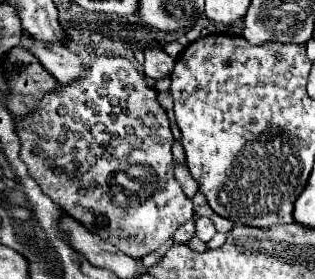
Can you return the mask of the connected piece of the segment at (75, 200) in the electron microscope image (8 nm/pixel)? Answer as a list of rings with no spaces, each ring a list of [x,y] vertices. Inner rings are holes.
[[[97,56],[93,60],[93,66],[87,70],[87,76],[83,80],[77,80],[69,86],[59,86],[59,92],[53,96],[45,96],[39,104],[39,110],[33,112],[31,116],[27,116],[25,120],[17,120],[17,134],[21,140],[21,160],[27,164],[29,168],[29,176],[41,186],[41,190],[59,206],[63,206],[67,210],[67,214],[71,218],[75,218],[77,222],[81,222],[89,232],[97,234],[101,240],[117,246],[123,254],[131,256],[131,258],[141,258],[149,252],[155,252],[163,242],[167,242],[175,230],[185,224],[187,220],[193,218],[193,202],[185,196],[185,192],[181,190],[179,182],[173,176],[173,154],[171,154],[171,144],[173,144],[173,134],[171,134],[171,126],[169,126],[169,118],[165,114],[165,110],[157,104],[157,94],[153,88],[149,88],[145,84],[145,76],[125,58],[107,58],[107,56]],[[47,140],[55,140],[55,146],[49,146]]]

